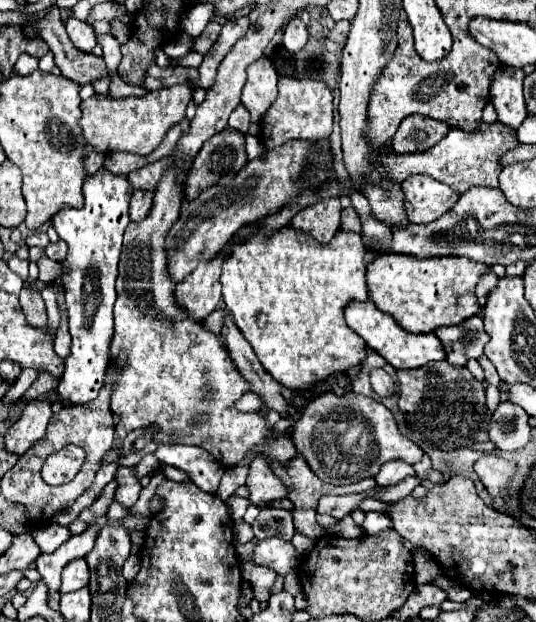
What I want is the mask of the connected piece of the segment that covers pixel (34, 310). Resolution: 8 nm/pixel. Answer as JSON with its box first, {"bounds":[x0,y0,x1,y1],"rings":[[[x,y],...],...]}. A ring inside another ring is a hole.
{"bounds":[19,290,47,330],"rings":[[[23,290],[19,294],[19,302],[21,302],[21,308],[27,316],[27,322],[35,328],[45,330],[47,328],[47,312],[45,312],[43,298],[39,294],[29,294],[27,290]]]}

